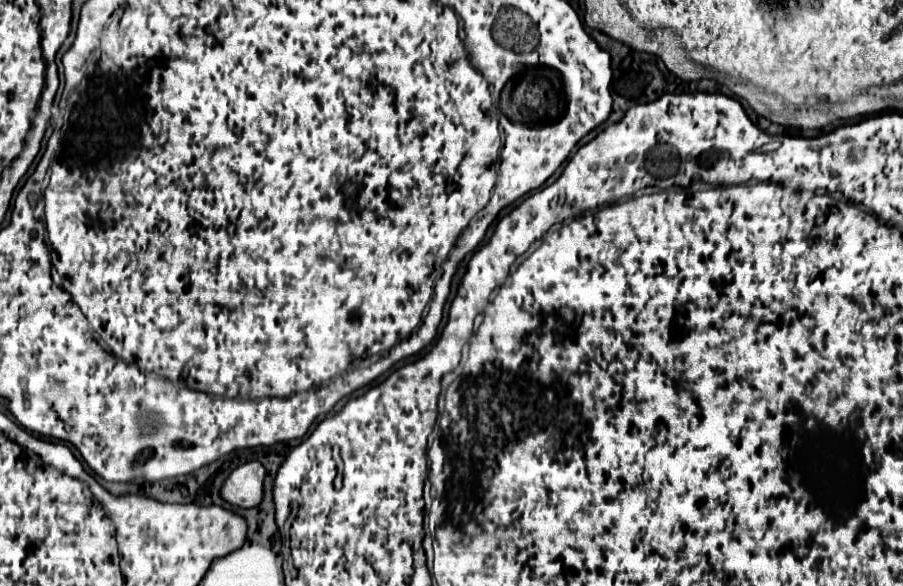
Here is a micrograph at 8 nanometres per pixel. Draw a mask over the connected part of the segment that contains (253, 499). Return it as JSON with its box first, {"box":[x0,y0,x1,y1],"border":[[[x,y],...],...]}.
{"box":[221,460,265,508],"border":[[[251,460],[235,468],[221,486],[221,498],[237,508],[253,508],[263,498],[265,468],[261,462]]]}

